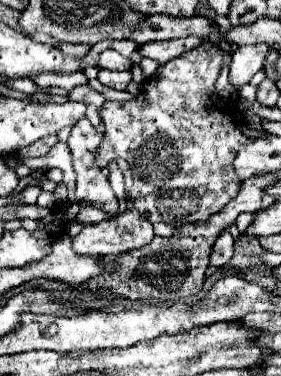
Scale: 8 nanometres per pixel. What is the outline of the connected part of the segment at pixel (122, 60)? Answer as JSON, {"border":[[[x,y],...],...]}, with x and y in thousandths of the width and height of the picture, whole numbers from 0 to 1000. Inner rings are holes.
{"border":[[[384,128],[356,144],[356,160],[342,170],[349,186],[470,186],[470,160],[420,144],[413,133]]]}

